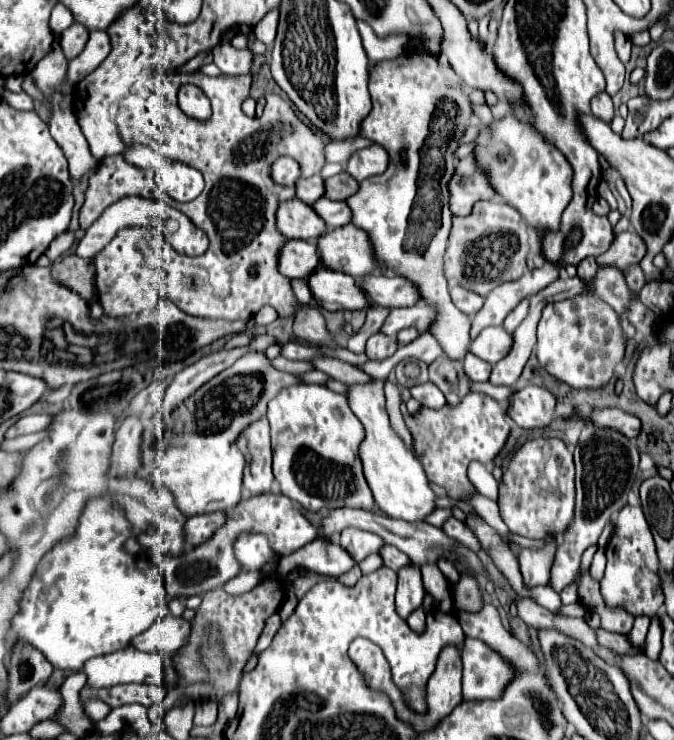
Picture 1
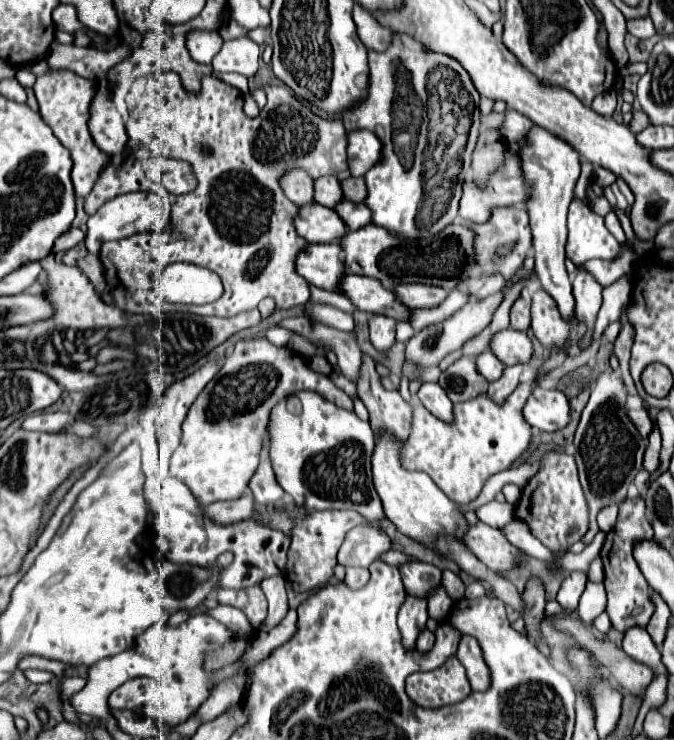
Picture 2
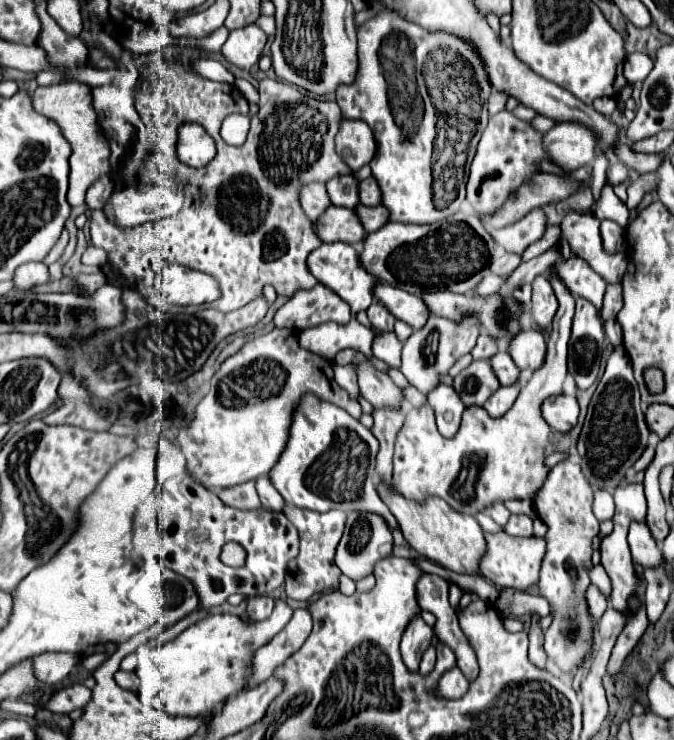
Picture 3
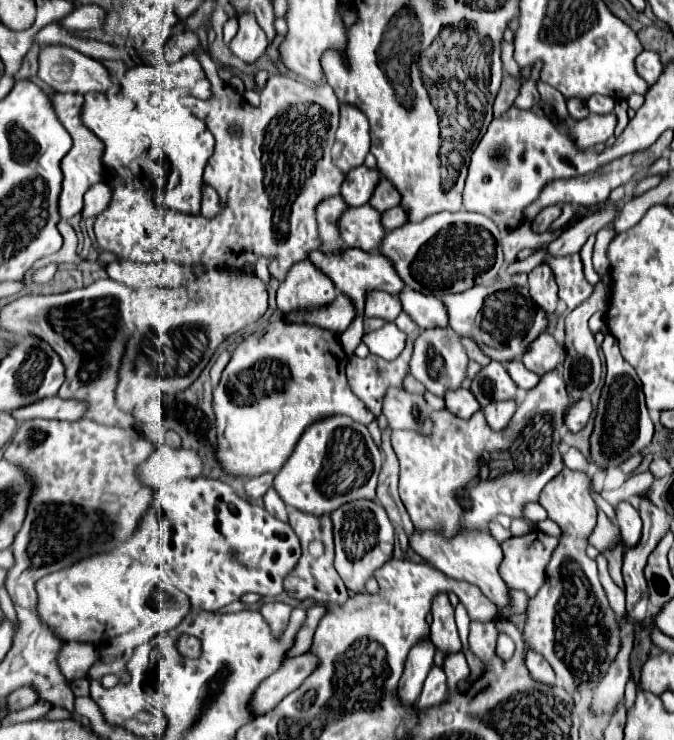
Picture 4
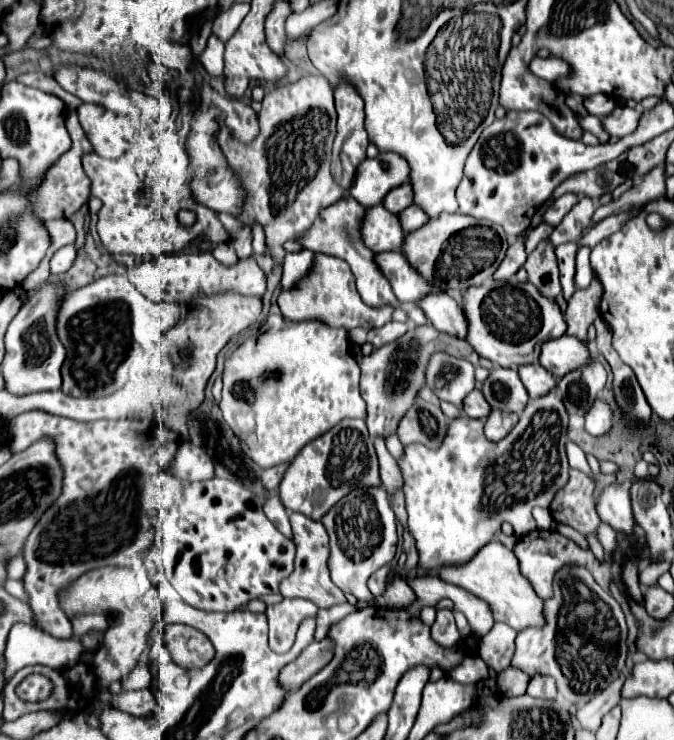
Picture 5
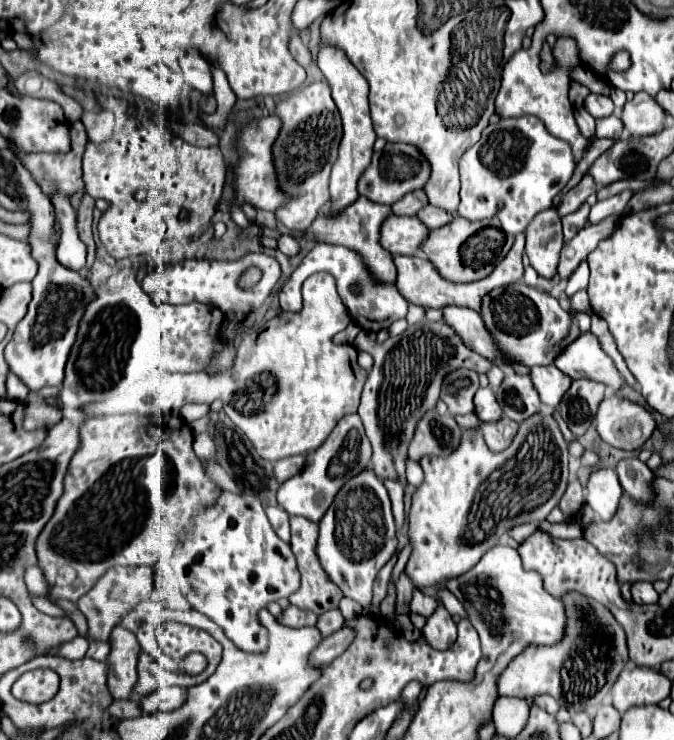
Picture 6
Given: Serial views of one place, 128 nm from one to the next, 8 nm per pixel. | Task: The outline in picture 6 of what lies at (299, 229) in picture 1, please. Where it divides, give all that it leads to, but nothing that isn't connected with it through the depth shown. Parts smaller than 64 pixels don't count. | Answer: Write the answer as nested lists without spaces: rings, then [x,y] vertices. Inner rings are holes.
[[[388,216],[382,226],[380,244],[392,254],[406,254],[414,256],[420,250],[420,244],[428,238],[428,228],[420,224],[420,218],[412,216]]]

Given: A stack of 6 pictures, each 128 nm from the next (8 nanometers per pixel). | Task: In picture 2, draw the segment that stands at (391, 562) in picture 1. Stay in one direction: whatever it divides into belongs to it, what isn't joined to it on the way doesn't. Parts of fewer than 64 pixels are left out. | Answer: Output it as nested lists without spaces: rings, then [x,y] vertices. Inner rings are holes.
[[[410,562],[400,566],[400,572],[406,592],[416,598],[428,598],[430,592],[442,584],[442,570],[438,570],[434,564]]]

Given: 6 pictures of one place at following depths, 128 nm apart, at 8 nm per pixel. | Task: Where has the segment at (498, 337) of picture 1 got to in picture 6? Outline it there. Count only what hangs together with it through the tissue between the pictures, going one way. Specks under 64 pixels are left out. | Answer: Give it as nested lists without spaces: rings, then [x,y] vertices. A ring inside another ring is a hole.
[[[584,332],[576,342],[572,342],[556,360],[554,366],[568,374],[572,380],[596,380],[606,384],[612,392],[618,392],[626,382],[616,370],[612,358],[600,348],[600,342],[592,332]]]

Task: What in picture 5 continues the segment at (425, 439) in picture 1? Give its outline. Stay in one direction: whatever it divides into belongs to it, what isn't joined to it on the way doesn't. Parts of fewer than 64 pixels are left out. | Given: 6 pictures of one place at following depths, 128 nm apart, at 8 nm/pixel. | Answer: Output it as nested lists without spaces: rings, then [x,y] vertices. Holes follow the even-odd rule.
[[[618,106],[610,116],[604,118],[604,128],[610,136],[628,136],[636,130],[636,124],[640,122],[640,116],[644,114],[642,108],[630,108],[630,106]],[[556,390],[538,400],[530,400],[514,430],[498,444],[486,440],[482,426],[482,420],[472,420],[468,416],[456,418],[450,422],[448,436],[438,450],[430,450],[422,444],[410,444],[404,448],[404,458],[398,462],[404,476],[408,530],[416,540],[416,550],[420,556],[418,568],[426,572],[438,572],[446,564],[460,566],[472,560],[476,552],[492,540],[492,536],[500,530],[500,524],[506,520],[512,520],[516,536],[536,530],[536,522],[532,518],[534,506],[550,508],[556,492],[564,488],[564,482],[568,482],[570,468],[564,448],[568,414]]]

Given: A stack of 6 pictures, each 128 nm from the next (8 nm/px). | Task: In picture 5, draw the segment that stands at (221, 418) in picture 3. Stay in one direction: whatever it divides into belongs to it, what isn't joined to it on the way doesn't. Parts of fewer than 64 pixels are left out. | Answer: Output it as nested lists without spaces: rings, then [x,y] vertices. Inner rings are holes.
[[[282,314],[268,316],[268,328],[252,338],[246,338],[240,348],[226,360],[222,374],[222,414],[234,434],[240,438],[244,452],[260,466],[292,462],[304,444],[320,438],[344,418],[364,418],[366,404],[358,392],[360,366],[350,352],[344,328],[328,328],[320,320],[294,322]]]

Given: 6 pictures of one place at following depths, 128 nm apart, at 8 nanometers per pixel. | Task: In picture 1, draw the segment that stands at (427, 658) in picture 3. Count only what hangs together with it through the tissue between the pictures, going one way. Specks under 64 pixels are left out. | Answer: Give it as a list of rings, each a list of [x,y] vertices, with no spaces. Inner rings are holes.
[[[418,608],[416,612],[410,614],[410,618],[408,618],[406,622],[408,622],[408,626],[410,626],[412,630],[416,630],[418,634],[422,634],[424,628],[426,628],[426,614],[424,614],[424,610]]]

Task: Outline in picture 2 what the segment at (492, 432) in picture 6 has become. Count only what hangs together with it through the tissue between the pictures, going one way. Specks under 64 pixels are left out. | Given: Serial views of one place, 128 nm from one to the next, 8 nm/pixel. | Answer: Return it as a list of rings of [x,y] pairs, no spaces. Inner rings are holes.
[[[516,364],[516,366],[508,366],[502,374],[500,380],[492,382],[490,388],[488,388],[488,396],[496,402],[496,404],[502,404],[518,386],[520,382],[520,374],[522,374],[522,364]]]

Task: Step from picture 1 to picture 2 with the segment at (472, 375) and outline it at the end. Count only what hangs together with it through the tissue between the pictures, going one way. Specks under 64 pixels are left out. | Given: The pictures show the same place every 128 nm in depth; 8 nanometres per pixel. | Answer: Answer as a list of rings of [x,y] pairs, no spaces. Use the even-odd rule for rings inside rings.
[[[488,350],[476,356],[476,368],[488,382],[498,380],[500,372],[504,372],[504,364],[500,364],[500,360],[496,360],[496,356],[492,356],[492,352]]]

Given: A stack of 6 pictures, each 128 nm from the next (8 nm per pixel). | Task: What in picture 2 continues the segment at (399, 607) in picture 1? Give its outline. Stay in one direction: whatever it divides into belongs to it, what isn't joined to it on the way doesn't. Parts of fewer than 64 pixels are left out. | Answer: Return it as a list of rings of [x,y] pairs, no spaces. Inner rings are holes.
[[[408,596],[398,614],[398,628],[402,634],[402,644],[408,650],[414,650],[420,632],[426,628],[426,620],[428,620],[426,602],[422,598]]]

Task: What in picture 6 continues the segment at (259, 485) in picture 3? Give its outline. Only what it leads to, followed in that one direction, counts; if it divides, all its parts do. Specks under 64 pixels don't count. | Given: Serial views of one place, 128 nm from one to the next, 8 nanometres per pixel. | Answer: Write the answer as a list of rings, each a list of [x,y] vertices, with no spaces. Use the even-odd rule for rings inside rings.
[[[270,506],[266,508],[268,520],[274,528],[274,532],[278,534],[278,538],[282,538],[284,542],[290,542],[290,524],[288,524],[288,514],[280,508],[280,506]]]

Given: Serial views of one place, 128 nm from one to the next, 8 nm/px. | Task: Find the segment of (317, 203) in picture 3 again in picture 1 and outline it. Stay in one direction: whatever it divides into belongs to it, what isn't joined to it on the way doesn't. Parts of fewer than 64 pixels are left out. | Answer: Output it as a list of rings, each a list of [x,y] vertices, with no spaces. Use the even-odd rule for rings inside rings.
[[[284,156],[284,158],[278,158],[274,162],[274,166],[272,166],[272,178],[280,186],[294,188],[296,186],[296,180],[302,178],[302,172],[300,172],[300,166],[296,164],[296,160]]]

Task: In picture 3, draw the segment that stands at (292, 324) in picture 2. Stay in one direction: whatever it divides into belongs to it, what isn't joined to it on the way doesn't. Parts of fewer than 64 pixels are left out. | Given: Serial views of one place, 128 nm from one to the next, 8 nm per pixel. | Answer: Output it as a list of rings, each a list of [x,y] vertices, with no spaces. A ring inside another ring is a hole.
[[[358,354],[354,362],[358,364],[360,392],[374,408],[388,408],[388,404],[396,404],[396,408],[404,406],[404,394],[388,374],[372,368],[364,354]]]

